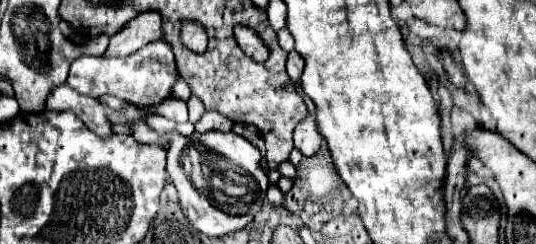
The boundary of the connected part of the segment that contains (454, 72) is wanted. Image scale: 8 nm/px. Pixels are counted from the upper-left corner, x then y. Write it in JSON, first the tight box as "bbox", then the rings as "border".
{"bbox":[442,52,466,88],"border":[[[442,52],[442,58],[444,58],[444,66],[446,66],[446,78],[448,78],[452,84],[460,86],[460,88],[466,86],[466,76],[464,76],[462,68],[456,66],[454,58],[452,58],[450,54],[446,54],[446,52]]]}

